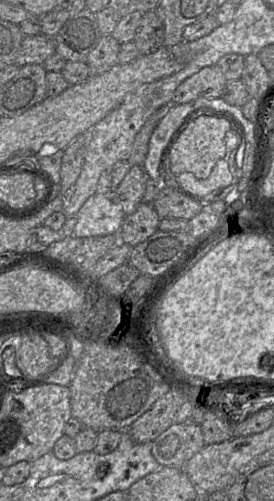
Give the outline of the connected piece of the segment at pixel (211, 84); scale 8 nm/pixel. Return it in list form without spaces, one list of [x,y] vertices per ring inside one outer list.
[[[217,64],[204,67],[177,87],[172,104],[184,104],[199,98],[219,98],[226,83],[227,79]]]

